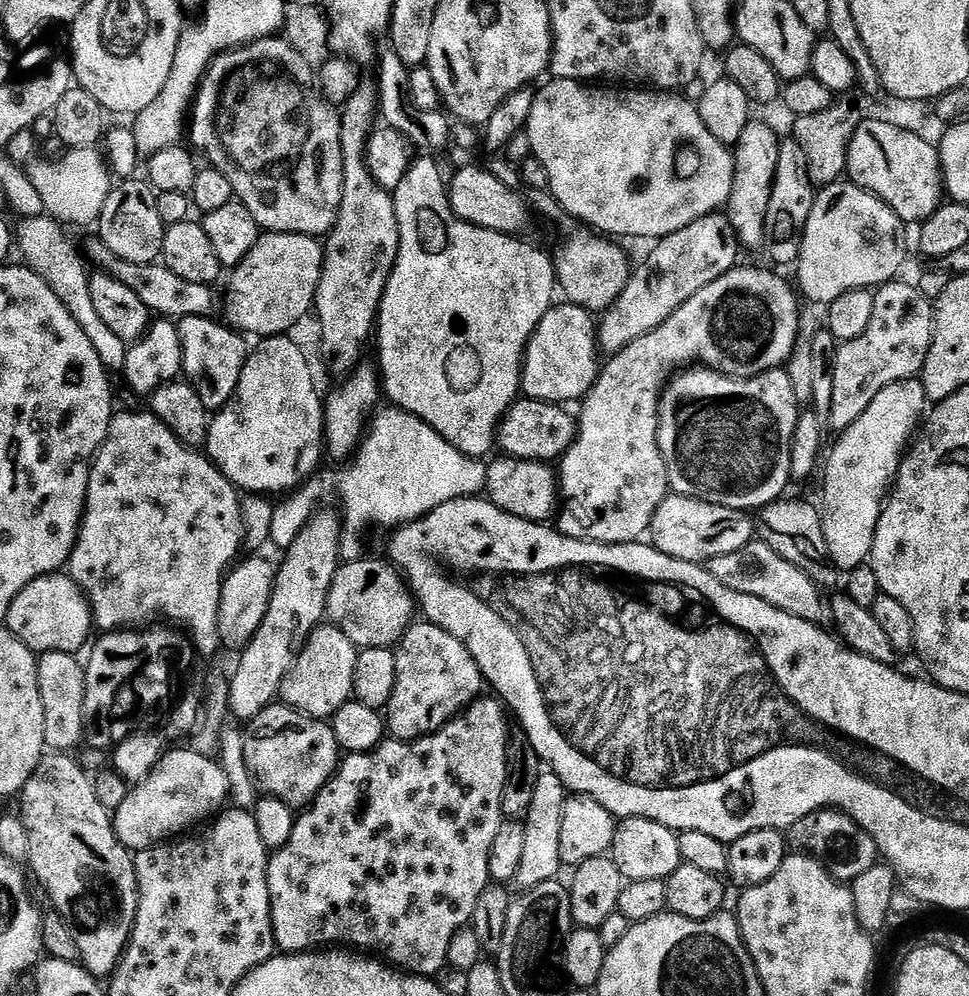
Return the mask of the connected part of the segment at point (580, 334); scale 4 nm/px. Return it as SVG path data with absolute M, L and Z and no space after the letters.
M571 302L557 303L542 318L525 353L522 392L530 400L568 402L588 395L602 371L602 349L593 313Z

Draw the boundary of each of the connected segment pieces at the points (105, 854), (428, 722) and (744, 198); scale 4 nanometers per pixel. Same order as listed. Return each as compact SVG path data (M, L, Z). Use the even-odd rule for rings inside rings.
M52 754L41 760L22 793L22 819L30 834L27 867L32 868L37 882L48 891L51 907L68 923L80 955L79 963L92 976L108 978L119 967L136 928L140 883L136 877L133 853L124 847L116 833L113 813L100 801L96 784L88 777L87 770L70 757L68 754Z
M431 622L413 623L404 633L396 653L396 685L392 701L386 709L386 728L395 739L405 742L420 740L424 736L432 736L445 728L468 708L486 688L486 681L480 672L478 662L470 654L467 644L454 634L442 630Z
M754 118L743 130L742 138L735 147L735 180L731 198L726 205L726 214L745 247L761 247L765 243L765 220L773 196L773 184L776 182L781 143L781 136L770 125L760 118Z

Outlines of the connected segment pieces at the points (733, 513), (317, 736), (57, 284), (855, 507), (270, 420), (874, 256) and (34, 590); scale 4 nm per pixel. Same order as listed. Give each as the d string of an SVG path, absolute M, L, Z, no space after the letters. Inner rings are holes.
M670 494L662 501L652 519L650 540L653 547L668 557L694 564L706 564L716 557L732 554L750 544L756 536L755 521L747 511L707 503L696 497Z
M268 707L247 725L245 758L251 769L252 779L264 796L278 798L289 804L293 810L304 810L335 777L342 764L342 749L331 723L315 716L306 716L302 712L297 712L295 708L279 707Z
M47 214L40 217L26 217L21 219L19 224L20 226L17 225L14 230L14 240L18 245L18 252L20 250L24 255L23 263L31 268L34 274L44 279L50 290L54 290L54 294L58 294L66 310L70 310L74 322L82 326L86 338L90 338L90 342L98 350L98 356L102 358L104 367L116 374L123 373L129 345L125 344L122 338L118 338L118 334L114 334L114 330L110 330L106 322L102 322L102 317L94 307L88 281L90 268L81 249L79 247L76 249L75 242L68 237L69 229Z
M919 379L899 380L886 386L886 390L882 390L882 394L866 406L862 418L839 433L840 441L833 446L828 465L823 465L822 515L826 546L830 546L833 564L846 574L869 563L878 522L889 499L890 489L900 474L900 466L925 419L929 404Z
M292 338L265 339L264 345L249 355L238 402L229 404L211 421L206 445L211 459L230 483L248 494L288 494L322 464L325 401L322 396L320 400L307 354L288 339Z
M851 182L821 187L810 210L800 259L794 268L803 299L827 306L850 290L875 290L881 284L893 283L908 256L907 231L892 207L865 188Z
M71 575L39 576L21 590L18 598L12 600L6 626L24 645L37 654L45 652L76 654L84 643L85 645L89 643L88 635L94 632L93 605L85 590L72 579Z

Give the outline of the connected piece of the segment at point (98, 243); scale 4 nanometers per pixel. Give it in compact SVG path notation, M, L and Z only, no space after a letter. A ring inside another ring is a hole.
M94 236L92 240L84 245L84 252L87 259L103 272L107 272L109 276L122 282L124 286L129 286L130 290L134 290L138 298L142 299L148 309L155 315L164 317L165 319L181 320L186 317L209 317L214 308L213 289L206 284L189 282L186 278L181 278L163 263L140 264L126 262L125 259L118 258L117 255L109 250L104 240Z

